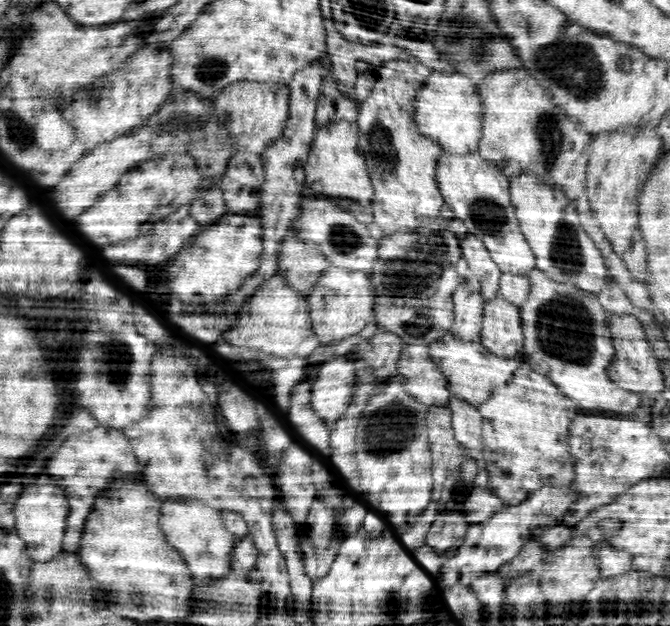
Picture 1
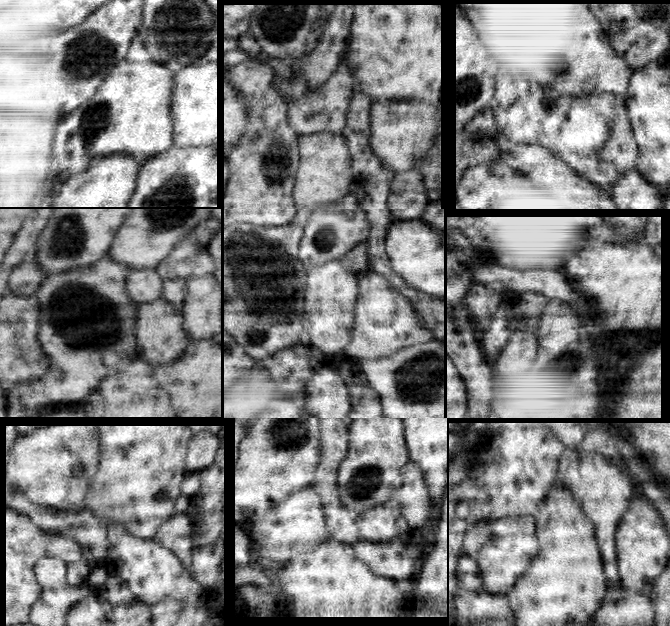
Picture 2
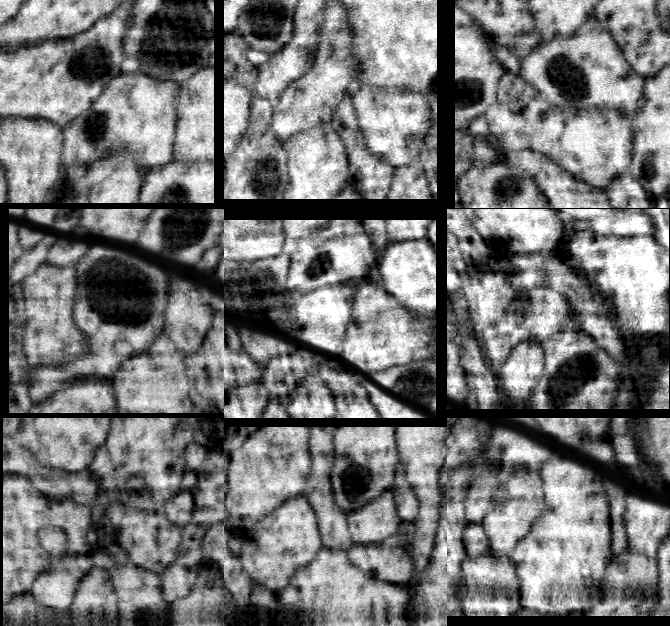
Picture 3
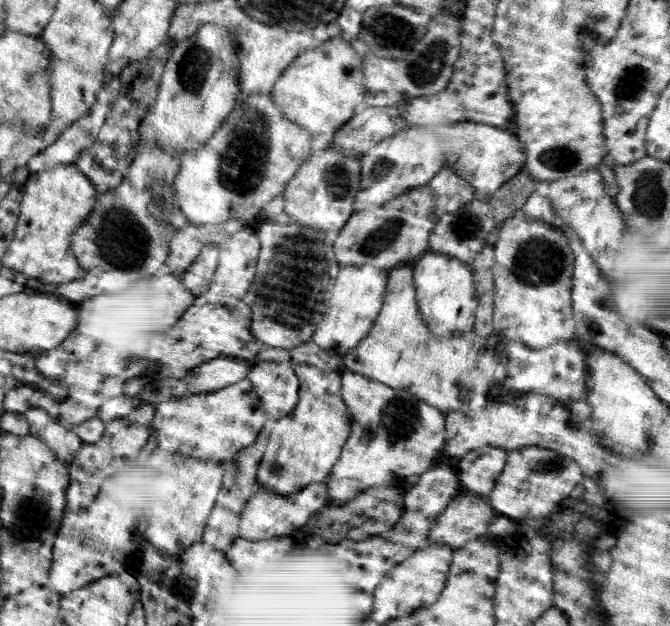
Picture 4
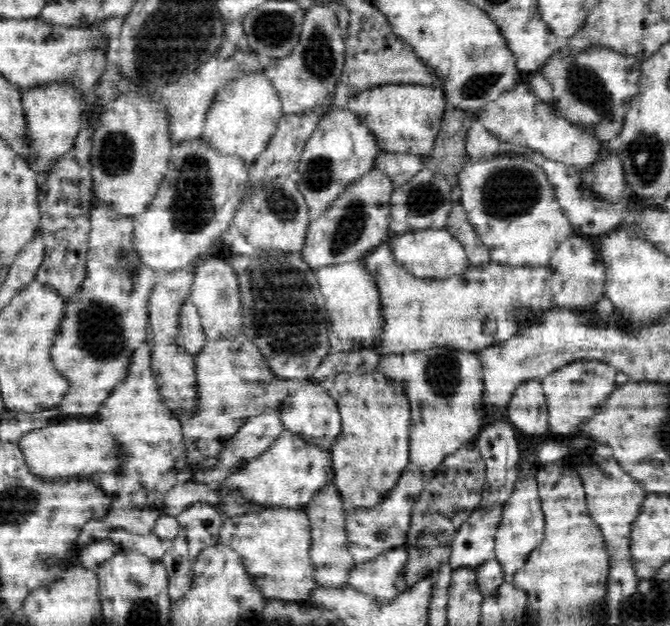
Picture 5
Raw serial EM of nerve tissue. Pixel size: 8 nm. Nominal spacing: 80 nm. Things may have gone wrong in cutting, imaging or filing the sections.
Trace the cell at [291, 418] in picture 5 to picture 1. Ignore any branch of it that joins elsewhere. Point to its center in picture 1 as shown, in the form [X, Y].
[332, 387]

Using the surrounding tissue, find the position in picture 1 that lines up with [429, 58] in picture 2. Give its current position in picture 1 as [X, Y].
[243, 31]

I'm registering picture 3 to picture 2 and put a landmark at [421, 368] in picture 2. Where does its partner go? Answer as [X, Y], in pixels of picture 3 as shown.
[404, 387]

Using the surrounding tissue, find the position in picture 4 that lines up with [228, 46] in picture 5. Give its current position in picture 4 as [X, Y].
[335, 26]

